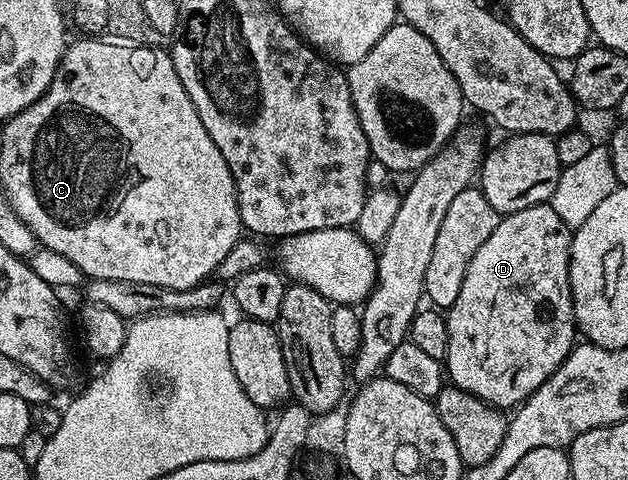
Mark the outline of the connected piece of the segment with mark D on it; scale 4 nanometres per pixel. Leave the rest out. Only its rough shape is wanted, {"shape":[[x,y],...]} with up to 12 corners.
{"shape":[[500,218],[445,315],[445,375],[524,403],[577,343],[572,228]]}

